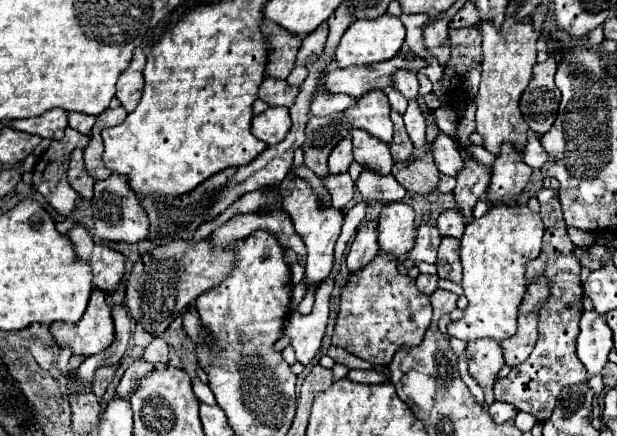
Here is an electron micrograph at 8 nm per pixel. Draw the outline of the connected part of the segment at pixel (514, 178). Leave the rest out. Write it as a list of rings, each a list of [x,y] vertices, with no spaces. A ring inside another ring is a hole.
[[[503,143],[501,153],[493,163],[491,185],[487,189],[487,199],[491,203],[517,197],[529,183],[531,169],[523,163],[523,155],[513,149],[513,145]]]

